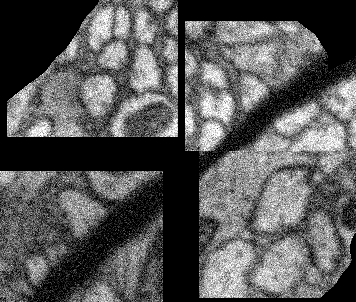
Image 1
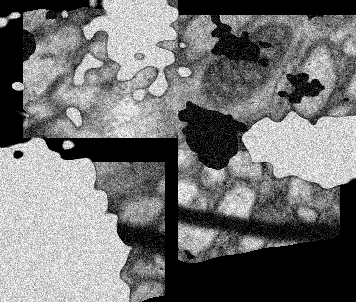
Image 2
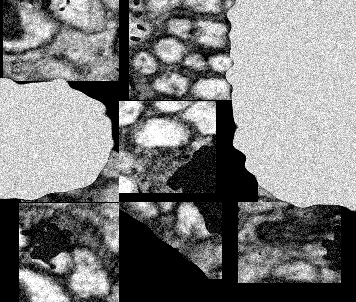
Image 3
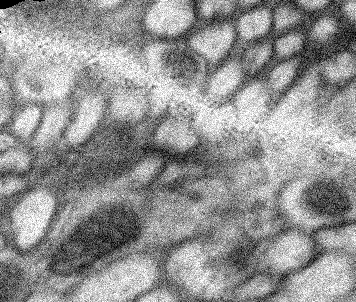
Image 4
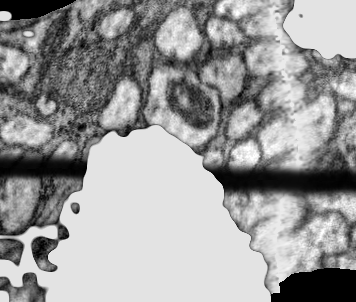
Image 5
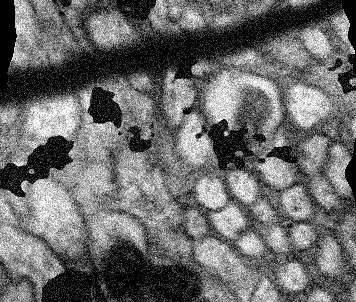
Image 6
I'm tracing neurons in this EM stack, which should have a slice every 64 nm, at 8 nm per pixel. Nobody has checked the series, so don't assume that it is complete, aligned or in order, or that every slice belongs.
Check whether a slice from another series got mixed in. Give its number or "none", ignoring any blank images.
none

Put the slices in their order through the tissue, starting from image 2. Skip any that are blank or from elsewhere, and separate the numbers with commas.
2, 4, 5, 6, 1, 3

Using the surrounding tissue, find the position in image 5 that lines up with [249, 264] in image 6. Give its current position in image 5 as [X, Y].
[312, 99]

